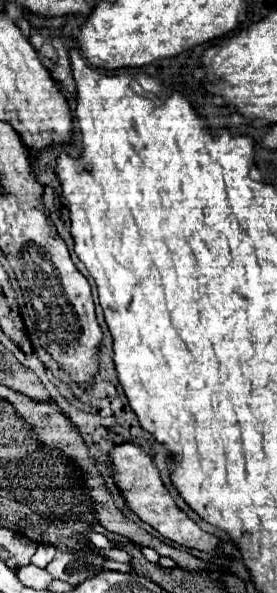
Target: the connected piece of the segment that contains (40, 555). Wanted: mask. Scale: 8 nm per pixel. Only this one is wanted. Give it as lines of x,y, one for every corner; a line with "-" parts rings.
41,544
41,546
37,548
37,552
31,556
31,562
33,562
35,566
39,566
39,568
45,568
45,566
55,558
55,554
57,554
57,548
55,548
55,546
51,546
51,544

